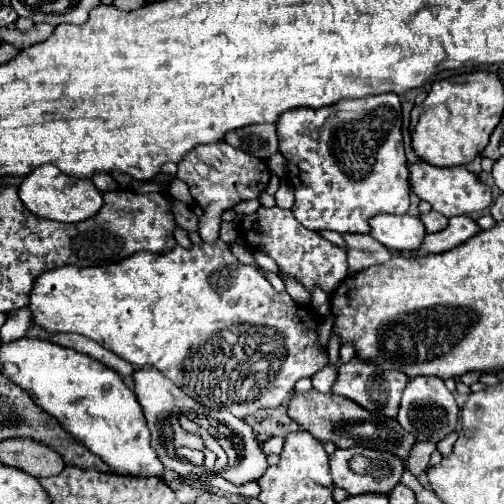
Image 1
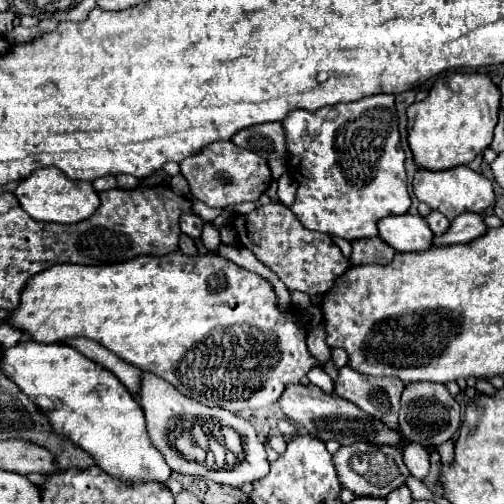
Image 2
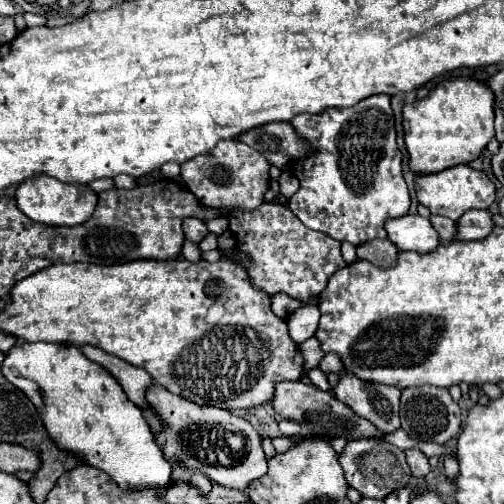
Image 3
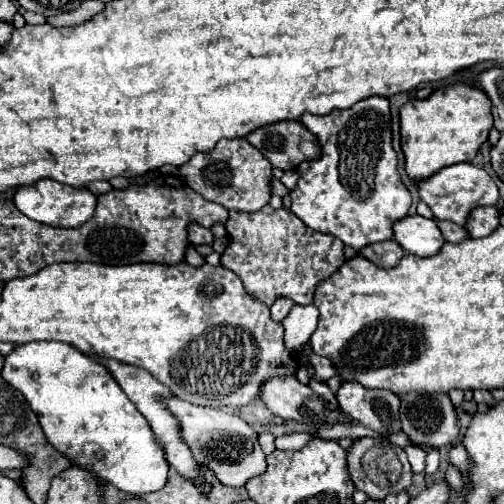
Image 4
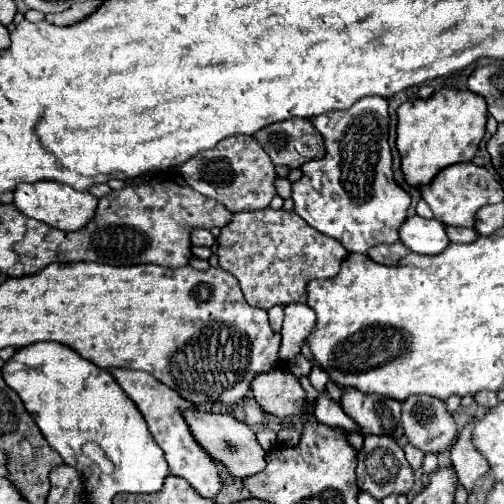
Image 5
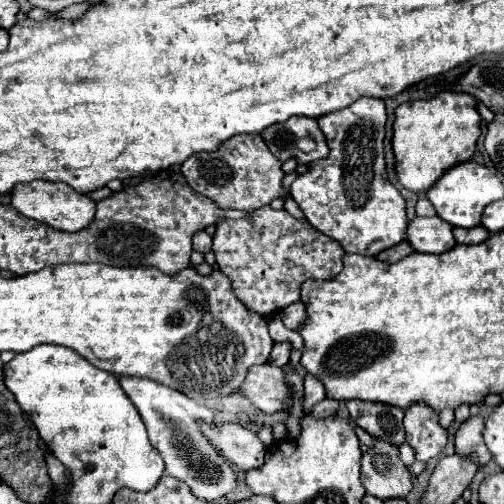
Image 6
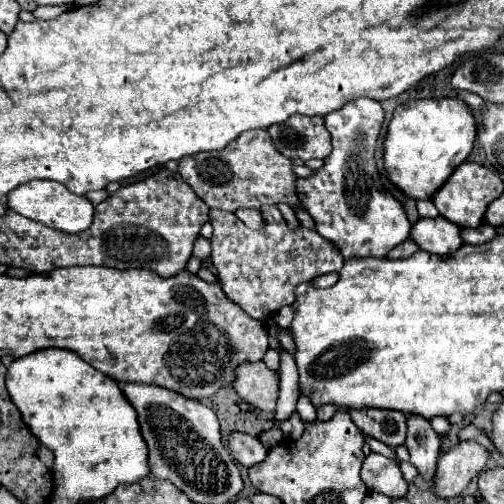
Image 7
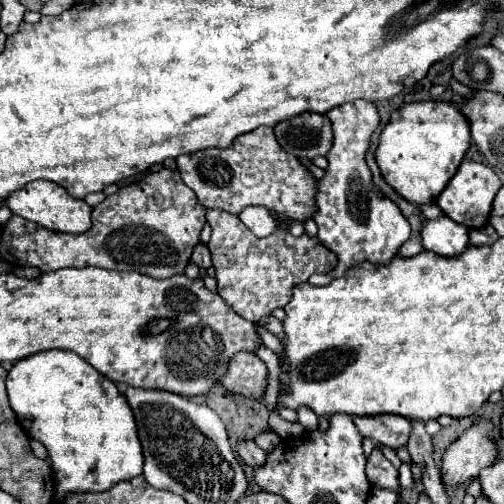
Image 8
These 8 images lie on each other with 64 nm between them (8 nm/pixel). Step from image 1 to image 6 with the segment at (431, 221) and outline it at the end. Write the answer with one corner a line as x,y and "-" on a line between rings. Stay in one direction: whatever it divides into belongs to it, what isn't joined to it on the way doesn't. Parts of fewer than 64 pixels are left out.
476,226
476,228
454,228
454,236
458,244
480,244
484,242
490,232
484,226

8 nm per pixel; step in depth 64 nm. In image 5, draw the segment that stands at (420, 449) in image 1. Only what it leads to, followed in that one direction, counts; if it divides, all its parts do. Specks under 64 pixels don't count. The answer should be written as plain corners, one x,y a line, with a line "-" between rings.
404,444
404,454
406,454
406,460
408,460
408,464
410,464
414,470
418,470
418,468
422,466
422,458
424,458
424,454
422,454
420,450
412,448
410,444

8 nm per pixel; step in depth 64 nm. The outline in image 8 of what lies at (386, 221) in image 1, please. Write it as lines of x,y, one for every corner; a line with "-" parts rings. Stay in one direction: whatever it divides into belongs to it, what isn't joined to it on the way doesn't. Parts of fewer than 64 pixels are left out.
442,216
438,220
426,220
422,226
422,242
426,250
432,250
440,256
458,256
468,246
468,228

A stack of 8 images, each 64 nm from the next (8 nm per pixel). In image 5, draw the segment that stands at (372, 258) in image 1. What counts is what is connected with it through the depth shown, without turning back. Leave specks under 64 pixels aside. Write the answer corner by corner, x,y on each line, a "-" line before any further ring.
396,242
392,246
380,246
380,248
372,248
372,252
368,252
368,256
378,262
378,264
384,264
384,266
394,266
400,258
404,258
406,254
410,254
410,250
402,244
402,242

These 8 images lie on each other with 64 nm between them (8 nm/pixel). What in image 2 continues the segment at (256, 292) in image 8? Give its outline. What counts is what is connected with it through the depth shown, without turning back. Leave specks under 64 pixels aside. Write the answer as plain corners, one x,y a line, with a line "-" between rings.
280,202
258,206
250,214
236,214
232,218
232,226
238,234
240,244
252,250
254,256
264,266
268,266
290,292
300,290
310,296
324,294
328,292
328,288
332,288
332,280
336,280
336,276
342,276
342,272
346,272
346,268
350,266
328,234
308,232
308,228
304,228
300,220
292,216
290,208

